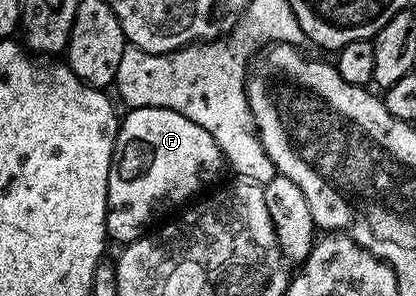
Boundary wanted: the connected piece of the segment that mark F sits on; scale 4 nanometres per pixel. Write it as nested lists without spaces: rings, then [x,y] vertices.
[[[138,106],[129,109],[127,113],[128,115],[120,118],[120,131],[116,133],[112,167],[108,177],[108,215],[106,216],[108,237],[113,243],[116,241],[120,242],[119,244],[135,242],[153,225],[151,222],[155,218],[163,219],[173,213],[171,210],[175,206],[183,207],[189,200],[195,199],[197,197],[195,194],[203,186],[211,187],[213,185],[211,182],[226,170],[224,153],[220,151],[218,144],[214,144],[214,136],[210,136],[210,132],[202,128],[202,124],[194,124],[194,120],[186,120],[182,112],[174,112],[170,108]]]

